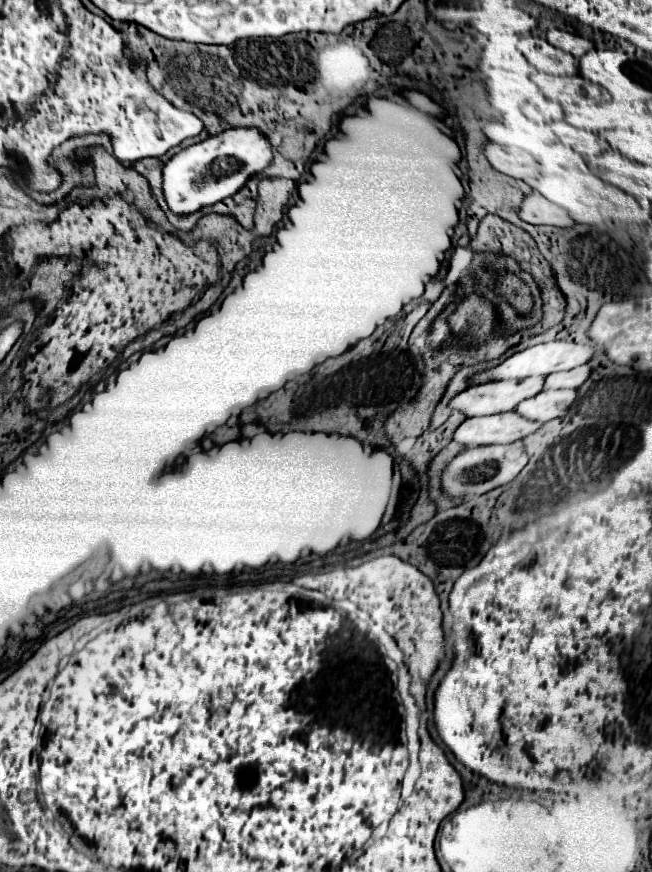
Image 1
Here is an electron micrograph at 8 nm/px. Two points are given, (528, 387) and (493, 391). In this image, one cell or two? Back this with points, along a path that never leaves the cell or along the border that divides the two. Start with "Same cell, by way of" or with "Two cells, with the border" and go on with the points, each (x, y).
Same cell, by way of (511, 390)

